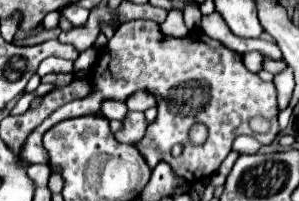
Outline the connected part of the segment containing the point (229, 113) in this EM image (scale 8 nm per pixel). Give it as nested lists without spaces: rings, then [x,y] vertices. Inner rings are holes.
[[[128,20],[108,40],[106,48],[98,56],[98,64],[94,64],[90,68],[90,74],[92,74],[92,90],[90,90],[90,94],[86,98],[72,100],[70,104],[64,104],[60,110],[52,112],[52,116],[46,122],[42,122],[28,136],[28,142],[24,144],[24,150],[22,150],[22,158],[24,160],[28,160],[32,164],[48,164],[50,156],[48,156],[48,150],[42,146],[42,136],[46,134],[46,130],[50,130],[52,126],[56,126],[62,120],[76,118],[76,116],[100,116],[100,118],[104,118],[102,102],[106,102],[106,100],[126,102],[128,96],[132,96],[132,94],[136,94],[140,90],[150,92],[150,94],[156,96],[156,100],[158,100],[158,116],[156,116],[156,120],[152,124],[148,124],[146,134],[144,134],[142,142],[138,144],[138,150],[144,152],[144,158],[146,158],[146,162],[150,166],[152,166],[152,162],[160,162],[160,160],[170,162],[174,172],[184,176],[188,182],[210,178],[218,170],[218,166],[224,162],[224,158],[230,154],[232,142],[240,134],[254,136],[262,144],[270,144],[274,140],[274,136],[278,134],[278,108],[276,108],[276,90],[274,90],[274,86],[262,82],[256,74],[252,74],[244,66],[240,52],[228,50],[222,42],[210,40],[202,32],[190,32],[184,38],[174,38],[172,36],[172,38],[162,40],[160,24],[156,24],[152,20]],[[254,116],[266,116],[270,120],[270,130],[266,134],[256,134],[250,128],[250,118],[254,118]],[[194,124],[204,124],[208,128],[208,138],[200,146],[190,142],[190,128]],[[174,144],[184,144],[181,155],[172,156],[170,150],[172,150]]]

